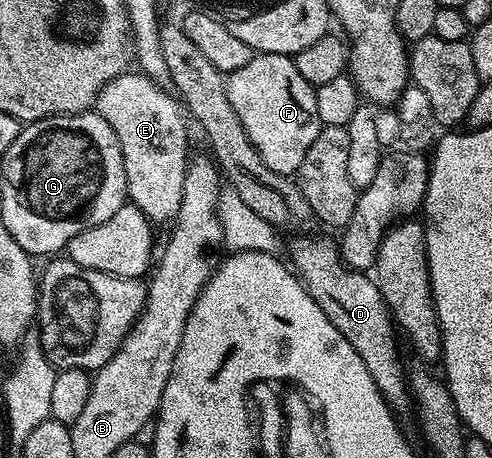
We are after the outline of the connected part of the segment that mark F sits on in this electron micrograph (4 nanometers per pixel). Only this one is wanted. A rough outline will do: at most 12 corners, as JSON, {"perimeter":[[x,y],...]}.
{"perimeter":[[256,53],[229,104],[273,172],[317,140],[315,87],[294,57]]}

